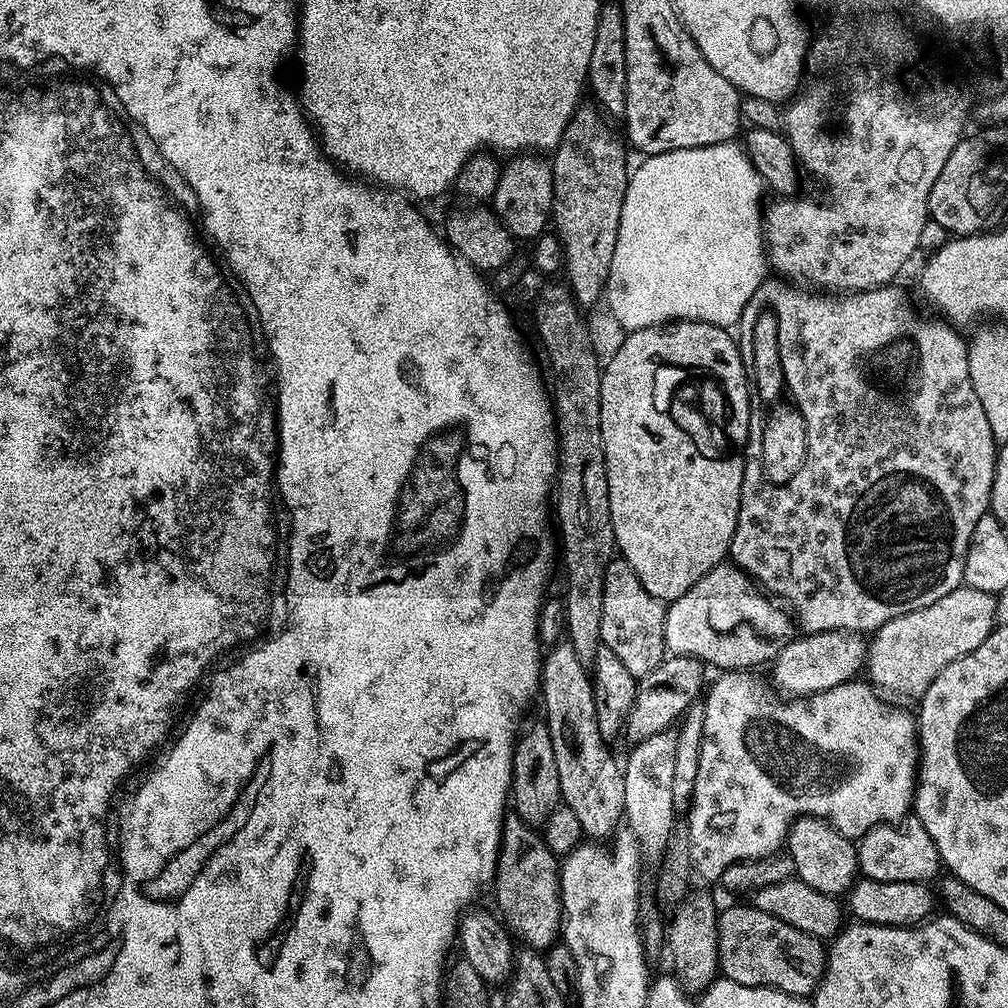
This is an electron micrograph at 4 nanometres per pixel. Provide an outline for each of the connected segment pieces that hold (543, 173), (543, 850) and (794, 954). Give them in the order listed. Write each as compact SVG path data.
M516 154L500 169L498 186L490 204L496 216L517 241L541 235L549 227L552 214L552 166L540 154Z
M515 814L504 817L504 832L500 835L500 853L496 859L495 888L495 907L499 915L519 939L521 936L525 940L529 949L547 950L561 939L558 856L548 848L543 835L533 825Z
M748 902L736 904L733 908L728 908L725 912L723 909L719 913L718 958L720 972L725 980L733 980L742 986L777 988L779 992L801 998L811 997L815 993L821 978L824 977L824 968L828 965L825 941L782 922L782 918L774 918L774 914L766 914L752 907Z

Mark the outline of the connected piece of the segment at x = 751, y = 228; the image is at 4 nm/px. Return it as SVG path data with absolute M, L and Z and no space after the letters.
M729 142L690 150L670 150L653 156L645 155L641 160L644 161L637 168L635 165L631 169L628 178L626 198L622 202L622 218L618 222L618 242L614 246L614 258L610 258L608 282L604 285L603 299L606 304L608 300L608 308L612 311L613 318L624 327L625 333L652 328L655 324L666 324L673 320L701 320L726 329L739 325L744 307L750 302L754 290L758 290L760 283L765 280L767 272L764 271L769 271L770 268L764 242L762 204L760 208L760 199L766 193L766 185L753 166L752 159L739 143Z

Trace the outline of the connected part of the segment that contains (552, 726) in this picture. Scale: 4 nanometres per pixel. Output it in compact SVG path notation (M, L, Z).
M559 642L547 649L540 665L539 695L544 696L543 723L548 726L548 733L554 746L554 763L558 766L558 786L560 799L574 810L575 817L581 822L583 835L588 838L611 837L621 827L626 806L626 782L621 761L612 757L609 741L602 738L598 730L598 714L594 702L594 690L589 671L582 666L574 646L569 642Z

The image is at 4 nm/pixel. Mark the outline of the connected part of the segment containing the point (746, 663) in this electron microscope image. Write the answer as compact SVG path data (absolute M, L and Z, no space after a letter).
M721 562L712 568L707 574L701 578L698 582L694 582L694 586L690 586L690 590L686 590L686 594L682 594L682 598L671 601L667 605L664 614L664 647L673 656L693 656L698 658L705 665L711 666L713 664L716 670L756 670L759 669L759 664L767 665L769 662L775 660L776 655L780 653L781 648L785 644L789 644L794 638L794 620L791 615L788 616L779 608L775 599L769 598L758 587L755 580L752 577L745 574L742 569L737 568L735 564L731 562Z

